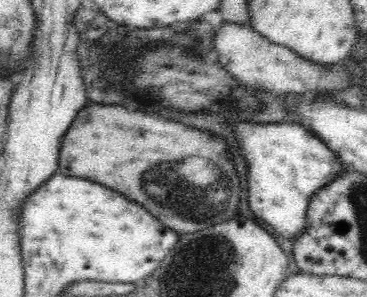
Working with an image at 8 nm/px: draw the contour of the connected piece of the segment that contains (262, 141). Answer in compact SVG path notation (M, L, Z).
M234 121L230 125L231 134L246 162L248 179L248 205L256 219L262 219L271 225L282 237L294 239L306 227L306 207L310 199L323 186L326 186L336 175L340 175L348 166L332 154L330 148L322 138L314 132L307 131L299 123L251 123L248 121Z

